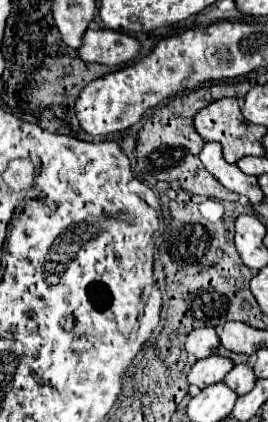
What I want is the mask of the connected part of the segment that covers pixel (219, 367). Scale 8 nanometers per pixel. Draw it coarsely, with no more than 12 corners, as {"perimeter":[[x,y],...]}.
{"perimeter":[[221,355],[197,361],[187,379],[205,389],[221,383],[233,361]]}

